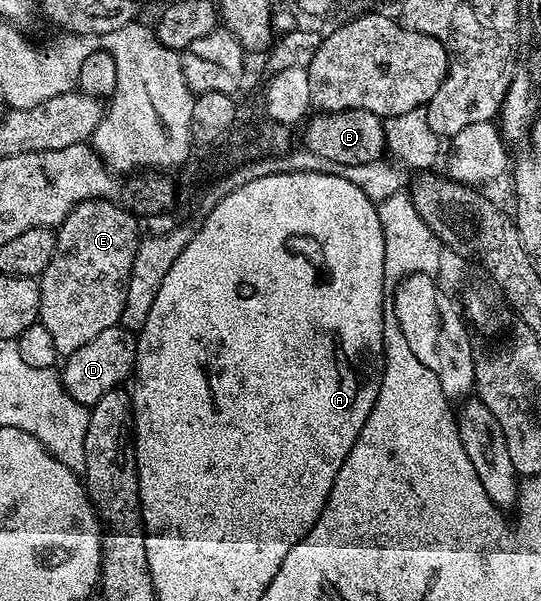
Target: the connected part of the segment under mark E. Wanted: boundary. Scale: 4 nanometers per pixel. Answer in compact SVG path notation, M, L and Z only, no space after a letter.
M87 200L74 206L55 229L56 253L50 266L38 277L38 323L46 326L46 331L54 337L54 346L61 357L74 354L74 350L93 341L102 330L120 324L134 254L142 239L137 217L122 205L114 200Z

